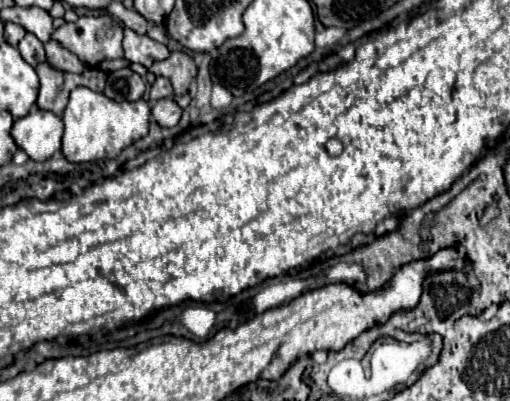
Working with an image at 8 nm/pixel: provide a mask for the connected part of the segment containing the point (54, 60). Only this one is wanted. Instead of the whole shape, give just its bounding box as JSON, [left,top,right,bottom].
[46,40,86,72]

